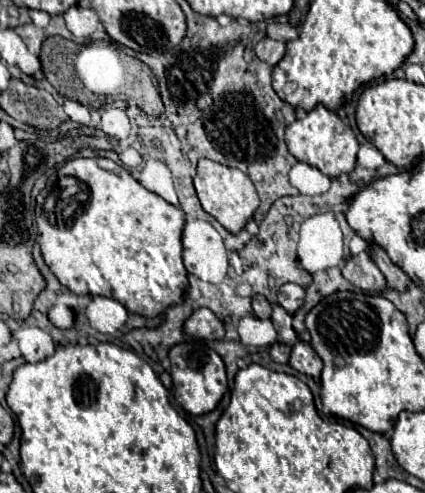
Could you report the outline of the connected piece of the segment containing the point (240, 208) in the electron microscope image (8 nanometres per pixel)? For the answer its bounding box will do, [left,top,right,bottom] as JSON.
[194,159,260,233]

